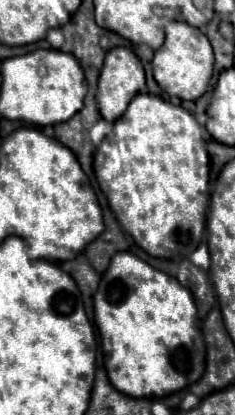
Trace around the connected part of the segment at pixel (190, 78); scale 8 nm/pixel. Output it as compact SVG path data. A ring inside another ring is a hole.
M170 22L166 26L166 42L162 44L162 48L154 52L152 60L154 78L166 94L178 96L180 100L198 100L210 84L212 66L214 66L212 46L198 28L192 28L184 22Z

